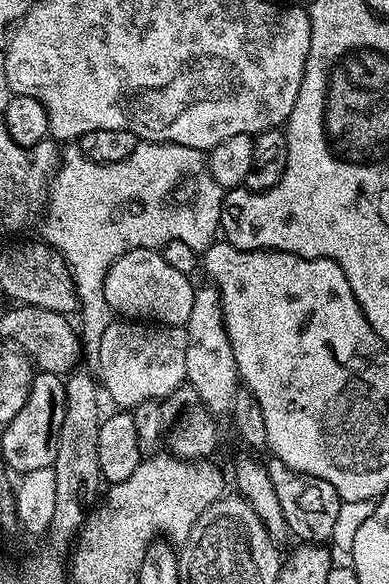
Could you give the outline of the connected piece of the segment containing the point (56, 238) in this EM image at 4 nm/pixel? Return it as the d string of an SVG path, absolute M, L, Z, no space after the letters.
M141 141L131 157L115 161L111 165L91 161L77 149L67 152L65 159L63 155L63 162L56 168L47 187L49 212L45 215L43 239L62 255L66 265L72 270L80 303L80 341L86 356L97 356L99 341L103 341L103 333L115 319L103 297L103 285L113 262L131 249L160 249L167 241L184 241L186 245L191 245L191 249L204 253L219 235L222 198L223 188L209 176L202 152L194 147Z

